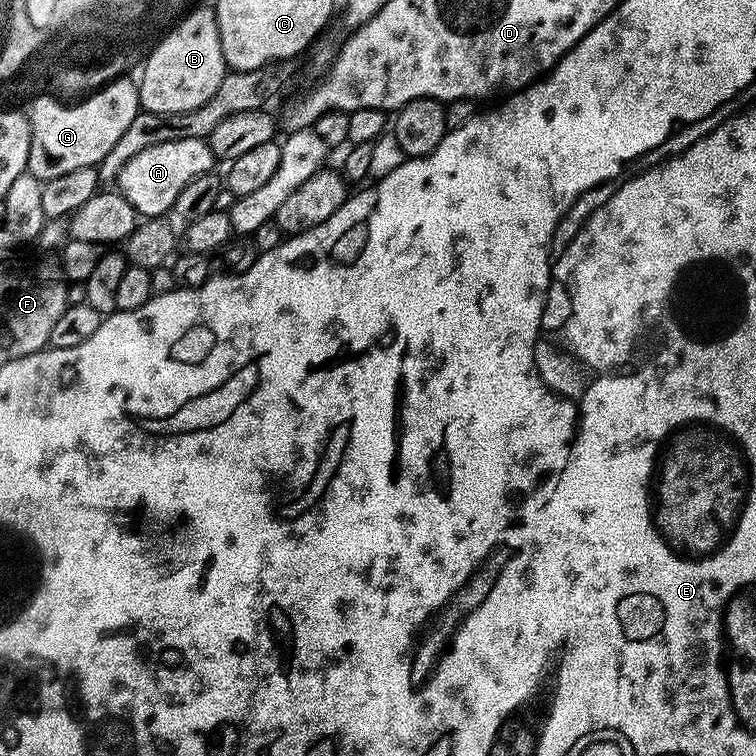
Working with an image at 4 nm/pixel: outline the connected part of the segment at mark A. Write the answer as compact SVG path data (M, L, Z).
M182 138L174 142L158 142L134 154L123 164L116 186L141 217L160 218L167 208L169 211L175 205L182 186L186 186L190 178L198 178L198 174L206 174L213 168L214 157L207 139Z

